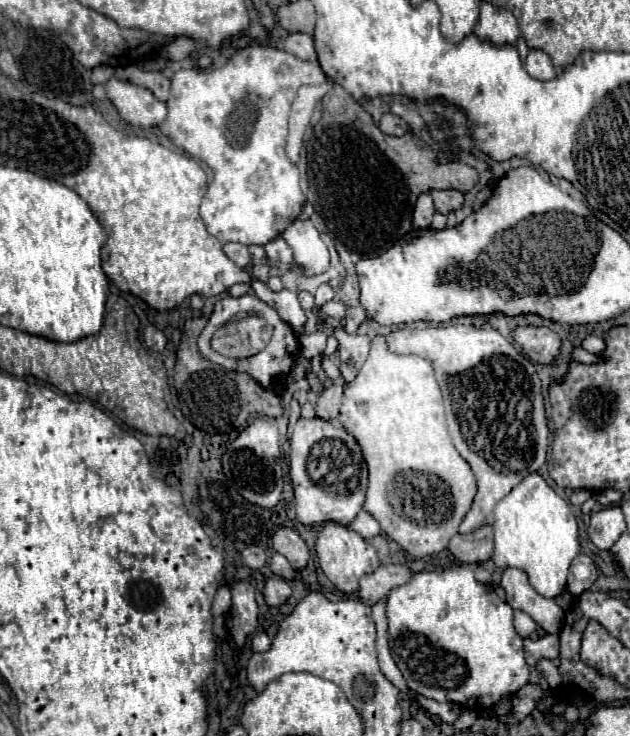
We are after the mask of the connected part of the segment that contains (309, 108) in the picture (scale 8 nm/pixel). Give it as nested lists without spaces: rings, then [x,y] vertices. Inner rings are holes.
[[[325,82],[323,86],[301,86],[297,92],[297,98],[291,106],[289,140],[287,140],[287,156],[293,164],[299,162],[299,152],[303,146],[303,134],[311,122],[313,108],[315,108],[317,100],[323,98],[331,86],[333,86],[333,82]]]

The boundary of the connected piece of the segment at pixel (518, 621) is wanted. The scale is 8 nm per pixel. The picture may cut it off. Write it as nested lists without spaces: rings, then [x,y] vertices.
[[[515,610],[513,616],[515,616],[515,628],[523,638],[527,638],[531,632],[535,632],[537,624],[535,624],[535,620],[531,620],[531,616],[527,616],[525,612],[519,612],[519,610]]]

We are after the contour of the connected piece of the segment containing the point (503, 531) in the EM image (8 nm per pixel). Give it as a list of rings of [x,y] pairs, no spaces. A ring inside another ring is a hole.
[[[539,474],[527,476],[495,506],[495,550],[497,568],[519,568],[527,572],[535,592],[547,598],[563,594],[567,572],[579,554],[579,526],[567,504]]]

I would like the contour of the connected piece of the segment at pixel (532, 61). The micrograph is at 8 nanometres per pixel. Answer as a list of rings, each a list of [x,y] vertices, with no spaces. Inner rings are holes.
[[[531,50],[525,60],[527,72],[537,80],[551,80],[555,78],[555,70],[551,64],[551,58],[543,50]]]

